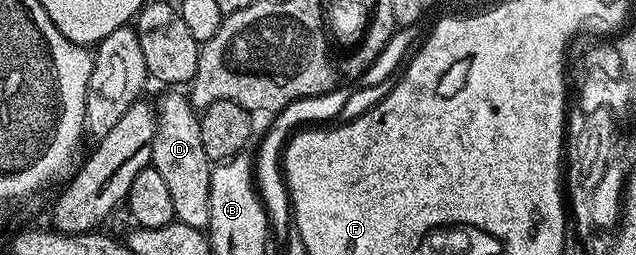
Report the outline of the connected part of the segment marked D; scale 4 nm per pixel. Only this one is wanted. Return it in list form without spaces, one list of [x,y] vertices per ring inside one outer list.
[[[168,91],[164,98],[155,102],[156,134],[152,140],[151,168],[162,175],[166,188],[170,190],[170,199],[174,203],[174,218],[189,227],[207,230],[210,223],[210,179],[214,168],[213,162],[208,160],[206,150],[202,148],[202,131],[197,110],[192,108],[191,101],[180,91]]]

